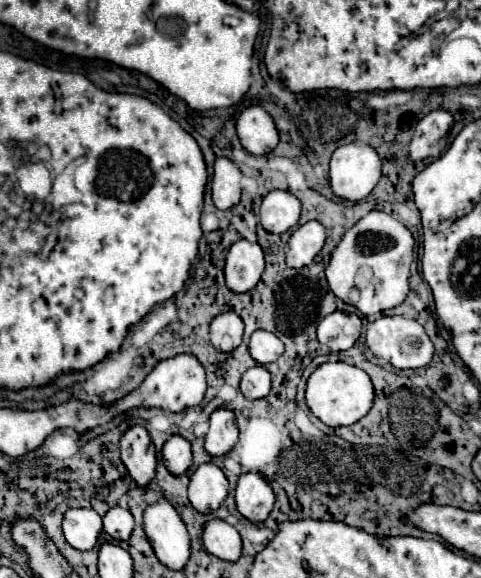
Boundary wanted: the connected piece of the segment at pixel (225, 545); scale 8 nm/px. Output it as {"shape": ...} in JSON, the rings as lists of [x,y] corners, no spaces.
{"shape":[[[206,520],[202,526],[202,544],[208,554],[220,560],[236,562],[242,554],[242,540],[234,526],[224,520]]]}

